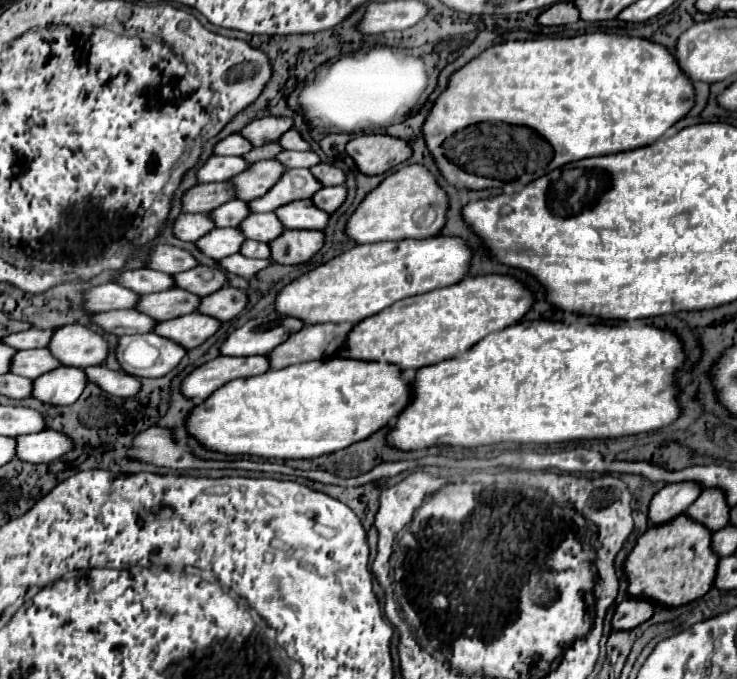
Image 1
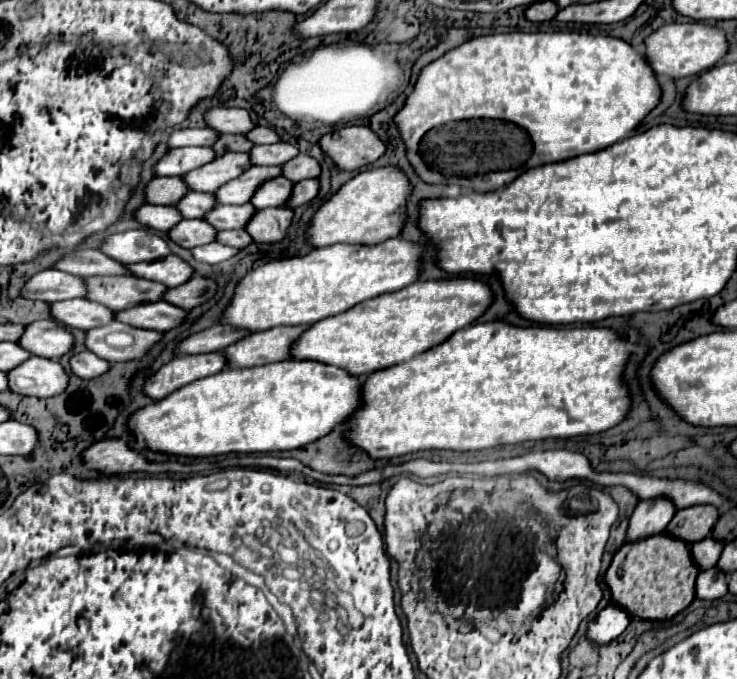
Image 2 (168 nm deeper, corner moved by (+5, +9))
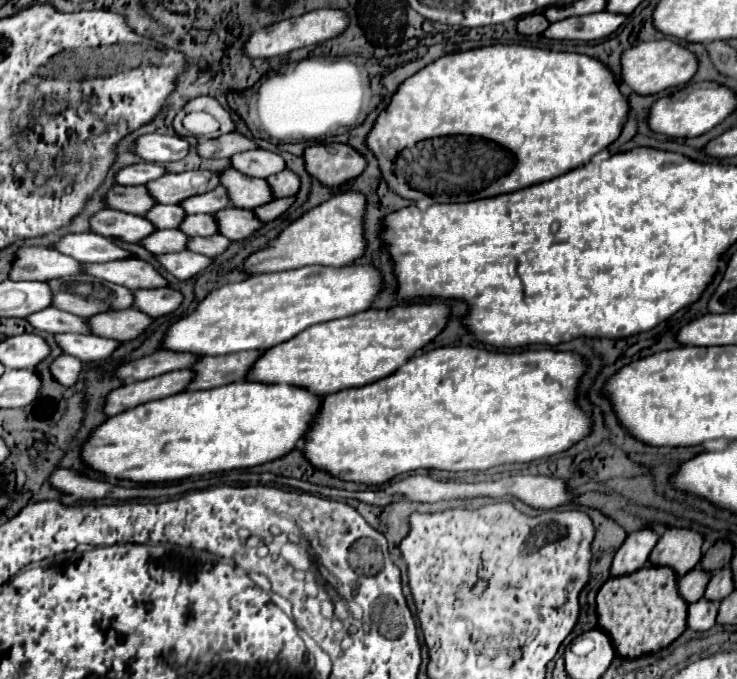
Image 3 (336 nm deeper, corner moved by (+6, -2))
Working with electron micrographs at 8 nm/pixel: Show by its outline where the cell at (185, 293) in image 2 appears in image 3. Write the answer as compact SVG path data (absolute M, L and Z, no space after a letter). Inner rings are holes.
M164 286L164 288L136 290L132 306L148 314L150 318L158 318L158 316L174 312L180 306L180 302L182 302L182 294L170 286Z

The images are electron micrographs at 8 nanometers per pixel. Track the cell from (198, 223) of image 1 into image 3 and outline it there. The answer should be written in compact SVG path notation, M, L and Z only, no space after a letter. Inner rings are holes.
M104 208L104 210L98 210L90 218L90 230L94 234L114 238L114 240L138 242L144 236L148 236L154 230L154 226L142 216L134 216L134 214L128 214L128 212Z

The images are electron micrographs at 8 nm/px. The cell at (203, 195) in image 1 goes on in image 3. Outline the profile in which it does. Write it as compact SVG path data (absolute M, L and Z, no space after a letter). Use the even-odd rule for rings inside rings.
M116 184L108 190L104 204L112 210L122 210L122 212L142 216L156 202L152 200L152 196L148 194L148 190L144 186L120 186L120 184Z

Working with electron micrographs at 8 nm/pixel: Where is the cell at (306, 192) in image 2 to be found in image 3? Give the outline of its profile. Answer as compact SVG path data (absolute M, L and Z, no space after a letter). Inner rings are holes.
M274 198L270 200L268 204L262 204L260 208L254 208L254 216L258 220L264 220L264 222L270 222L274 218L278 218L282 212L286 212L286 208L294 202L294 198Z

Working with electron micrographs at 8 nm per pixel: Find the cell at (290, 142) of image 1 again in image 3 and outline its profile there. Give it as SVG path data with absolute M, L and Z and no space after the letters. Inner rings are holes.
M230 132L218 138L198 138L196 144L196 152L202 158L230 158L252 148L256 148L256 144L238 132Z

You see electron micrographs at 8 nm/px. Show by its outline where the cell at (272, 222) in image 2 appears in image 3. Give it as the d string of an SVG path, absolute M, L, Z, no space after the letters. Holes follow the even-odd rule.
M232 206L216 212L214 218L218 224L218 234L226 236L228 240L244 240L262 226L262 222L256 220L256 216L252 216L252 210Z

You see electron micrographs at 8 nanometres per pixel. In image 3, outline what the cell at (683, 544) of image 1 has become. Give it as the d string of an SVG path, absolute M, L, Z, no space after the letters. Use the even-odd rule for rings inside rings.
M642 568L640 572L610 578L596 596L598 628L608 632L618 656L642 658L670 646L686 630L688 604L678 594L678 576L670 568Z

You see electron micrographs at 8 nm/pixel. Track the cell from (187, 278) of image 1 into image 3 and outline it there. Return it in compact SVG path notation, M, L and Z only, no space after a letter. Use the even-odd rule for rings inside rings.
M124 258L124 260L112 260L104 264L82 264L84 274L96 276L100 280L108 280L112 284L126 286L130 290L136 288L160 288L166 286L166 280L160 276L160 272L138 258Z

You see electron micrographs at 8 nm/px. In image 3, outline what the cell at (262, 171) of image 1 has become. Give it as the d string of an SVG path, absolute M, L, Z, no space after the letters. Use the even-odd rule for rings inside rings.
M190 170L150 180L146 184L146 190L158 204L180 204L180 200L196 196L198 192L210 192L216 186L218 176L214 172Z

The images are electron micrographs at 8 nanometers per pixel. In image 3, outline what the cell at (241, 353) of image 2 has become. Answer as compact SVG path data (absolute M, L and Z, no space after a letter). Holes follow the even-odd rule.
M236 352L232 356L206 356L204 360L196 360L196 364L190 366L194 378L188 390L210 390L240 382L260 354L262 352Z

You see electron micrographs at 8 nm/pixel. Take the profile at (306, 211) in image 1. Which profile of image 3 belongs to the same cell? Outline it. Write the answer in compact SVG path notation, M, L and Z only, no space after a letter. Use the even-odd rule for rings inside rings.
M234 168L220 170L218 178L220 178L220 186L224 186L228 192L230 204L236 208L250 210L272 200L272 192L268 192L266 180L244 176Z

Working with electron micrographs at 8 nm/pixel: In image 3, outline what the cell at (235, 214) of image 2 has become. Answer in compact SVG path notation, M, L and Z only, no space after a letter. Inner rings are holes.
M194 214L194 216L184 216L184 220L180 222L178 230L188 230L184 232L186 236L212 236L218 234L216 228L216 220L210 214Z

